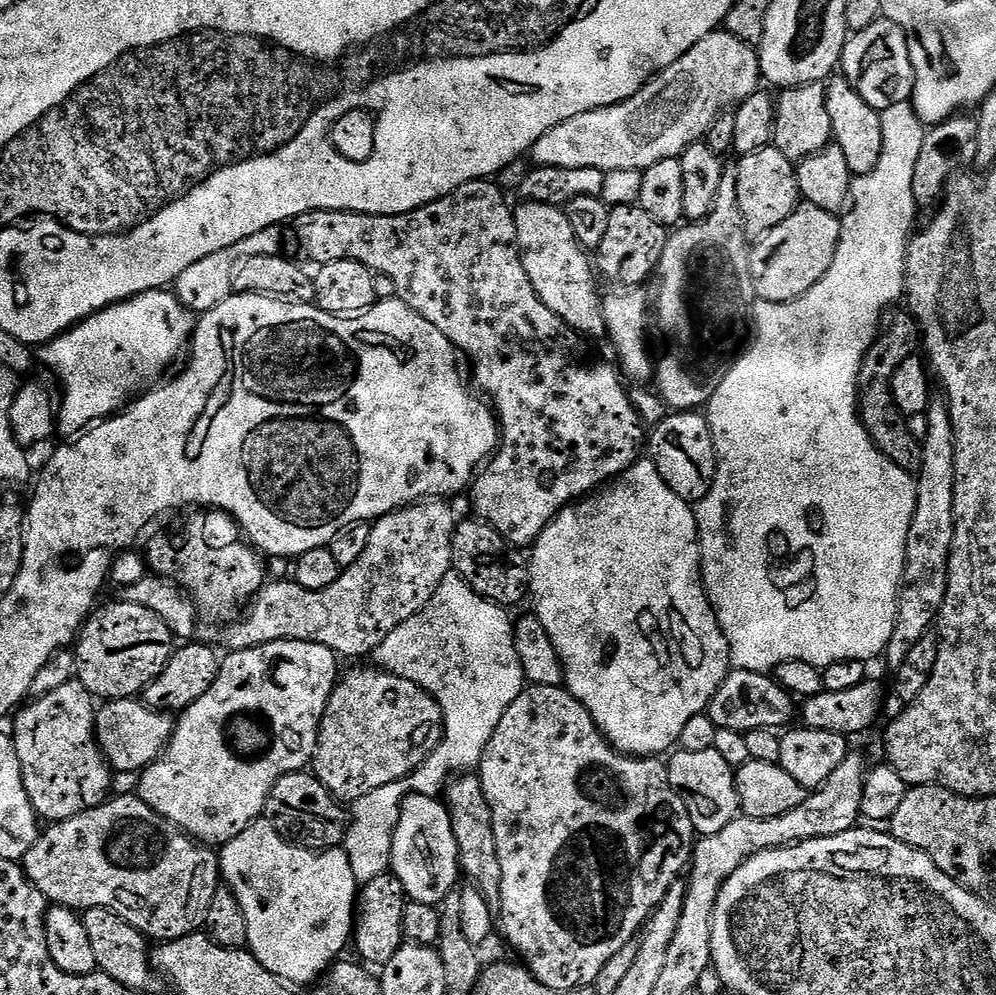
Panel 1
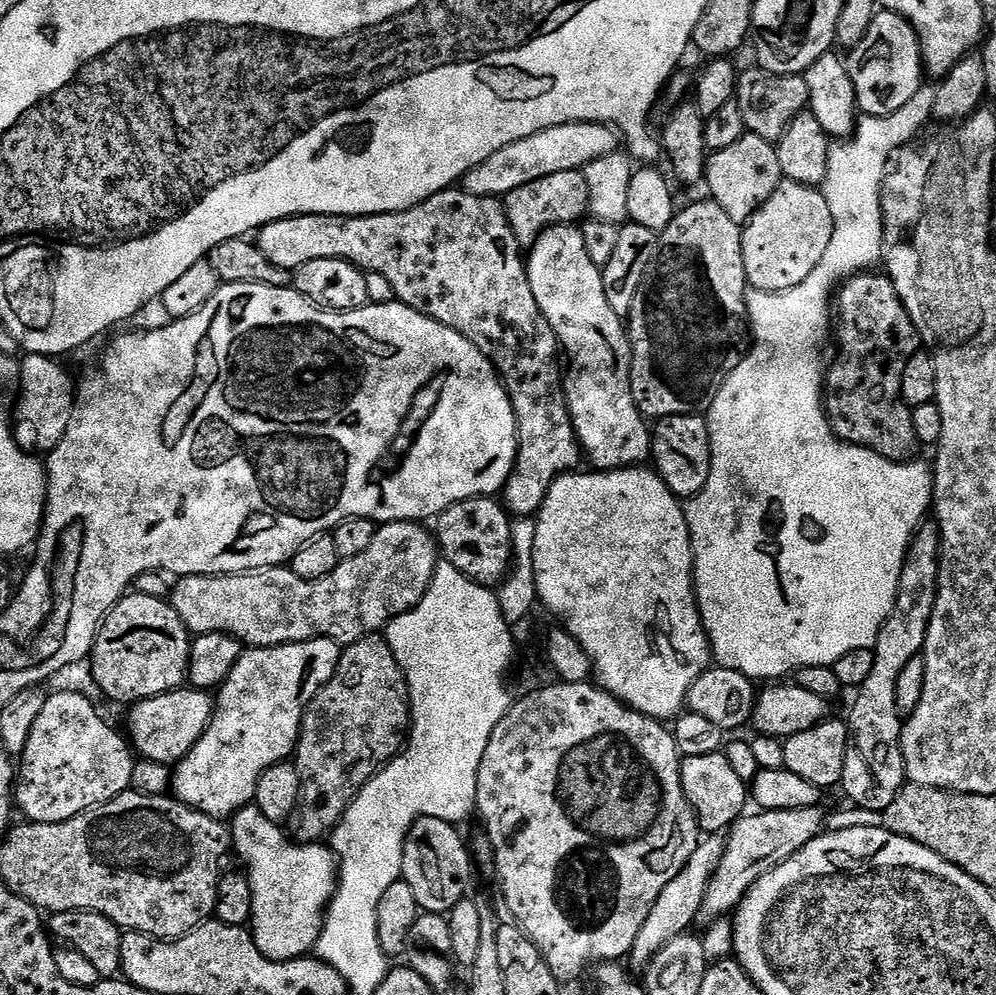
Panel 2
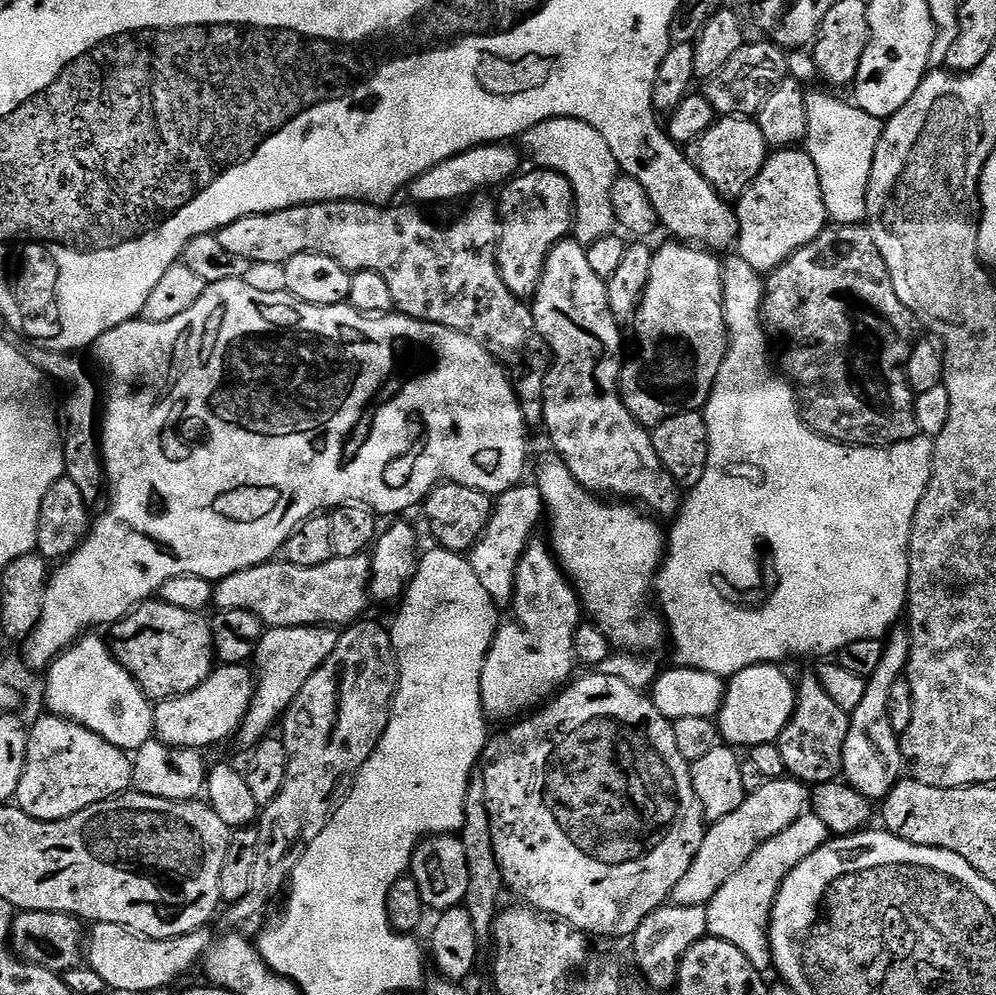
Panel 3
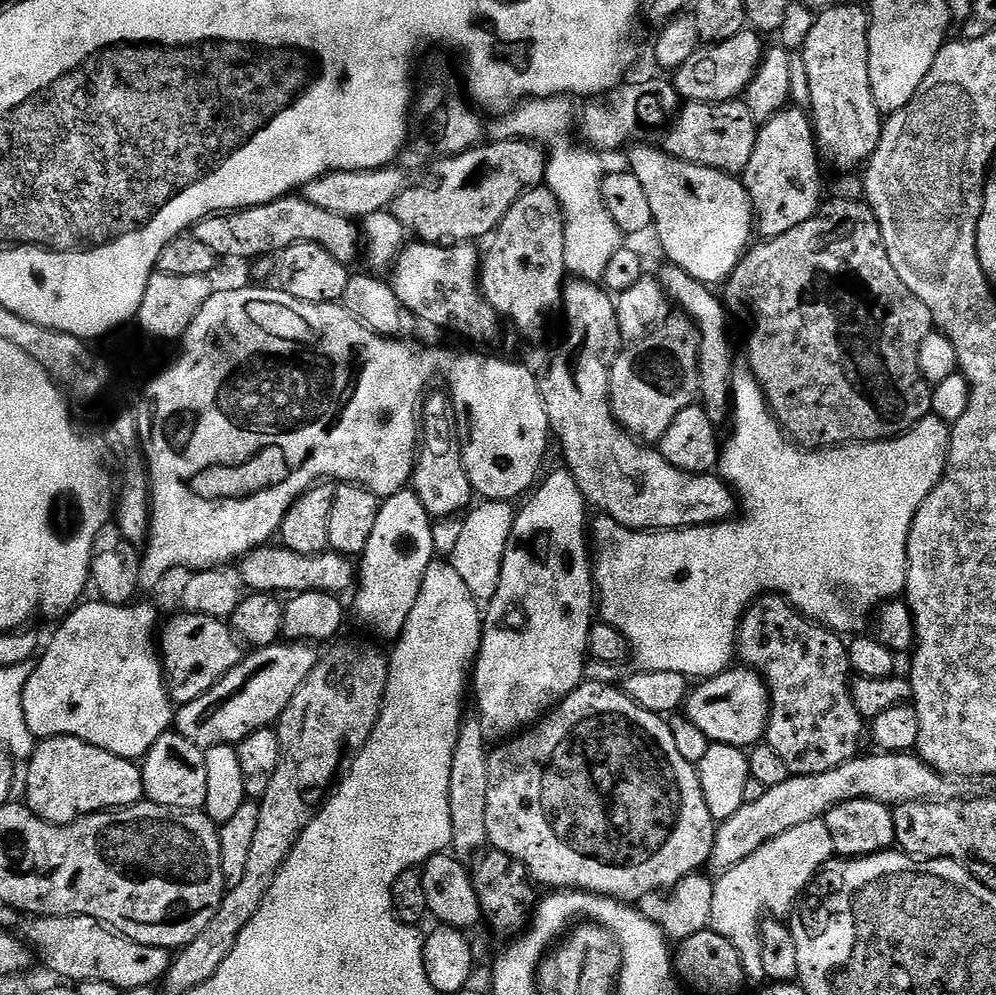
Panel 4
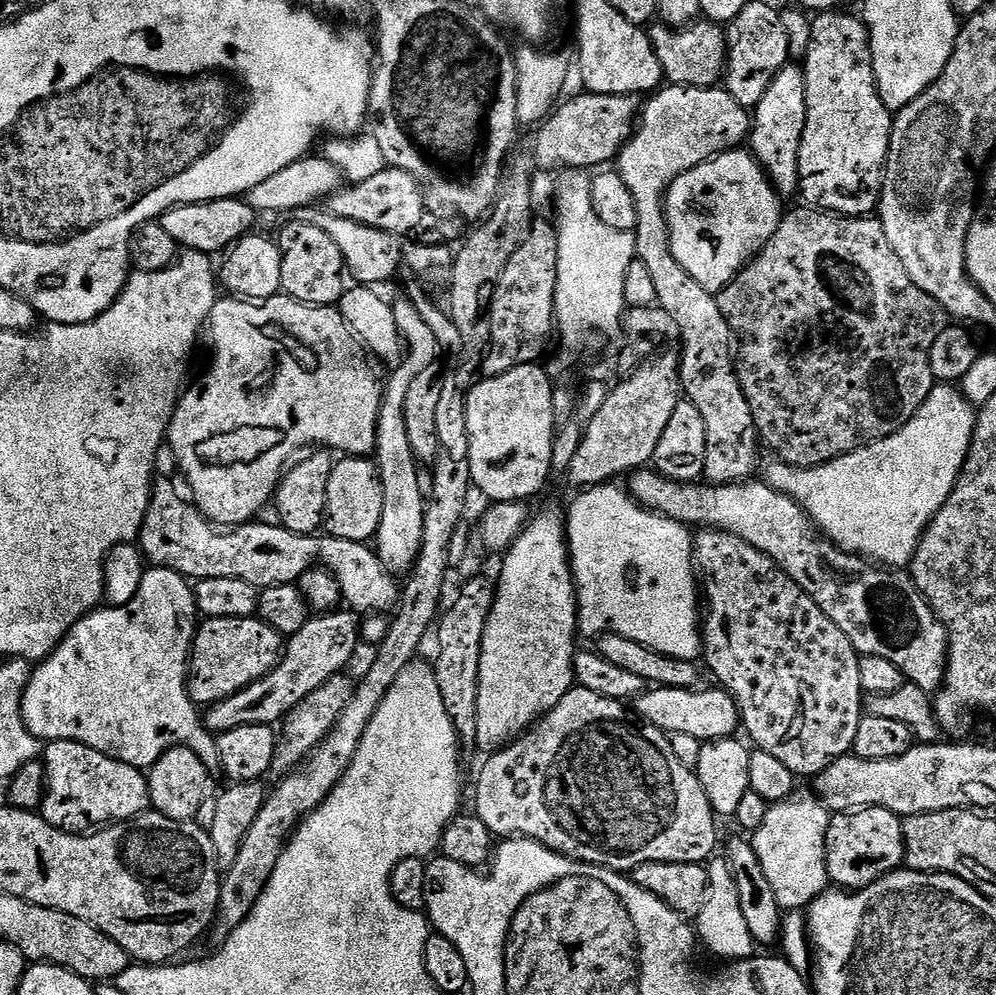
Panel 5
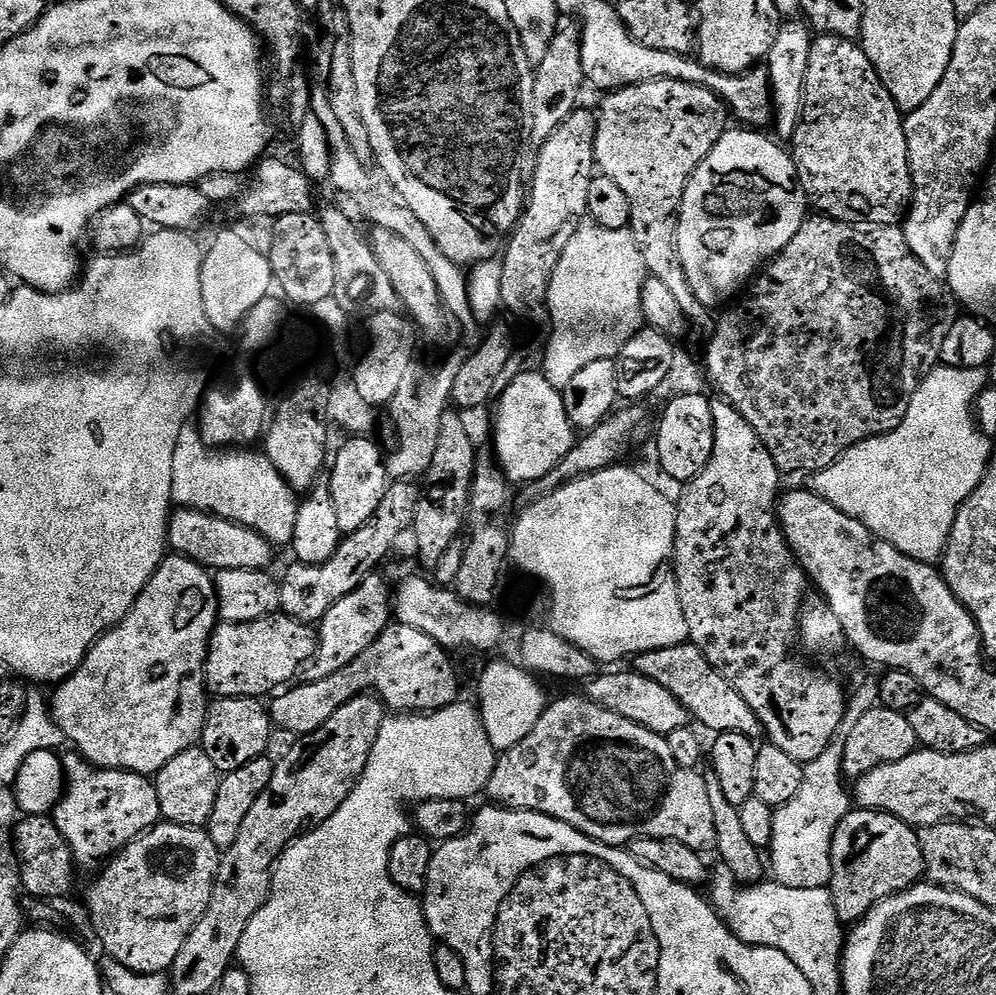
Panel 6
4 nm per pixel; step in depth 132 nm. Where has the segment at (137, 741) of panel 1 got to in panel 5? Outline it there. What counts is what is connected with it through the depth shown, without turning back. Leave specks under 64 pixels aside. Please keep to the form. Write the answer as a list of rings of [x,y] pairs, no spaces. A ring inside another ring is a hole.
[[[337,610],[313,615],[306,626],[298,630],[298,634],[287,637],[282,659],[270,670],[270,674],[258,678],[258,682],[238,690],[222,702],[207,705],[202,716],[204,727],[213,734],[219,734],[251,724],[279,725],[289,712],[294,711],[310,694],[314,694],[318,686],[341,675],[347,669],[344,667],[351,662],[356,647],[361,644],[361,621],[355,611]]]

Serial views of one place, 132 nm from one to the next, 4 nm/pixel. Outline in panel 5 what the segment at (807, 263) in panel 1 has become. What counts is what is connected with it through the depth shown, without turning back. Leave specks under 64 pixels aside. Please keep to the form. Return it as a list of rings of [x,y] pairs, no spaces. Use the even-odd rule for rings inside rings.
[[[789,62],[770,82],[770,90],[762,94],[762,102],[750,116],[750,151],[758,163],[763,164],[769,180],[775,186],[781,197],[796,196],[800,186],[800,171],[798,170],[798,150],[802,142],[802,130],[806,130],[806,86],[804,85],[804,70],[799,63]]]

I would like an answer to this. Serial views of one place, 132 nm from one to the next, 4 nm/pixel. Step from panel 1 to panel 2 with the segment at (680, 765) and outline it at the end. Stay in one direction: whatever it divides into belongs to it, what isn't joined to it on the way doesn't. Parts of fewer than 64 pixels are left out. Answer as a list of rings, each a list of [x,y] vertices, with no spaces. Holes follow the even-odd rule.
[[[723,751],[683,757],[680,761],[680,777],[688,805],[696,813],[696,819],[705,833],[723,833],[745,815],[747,808],[744,807],[750,804],[749,785],[738,778],[738,773],[730,766]]]

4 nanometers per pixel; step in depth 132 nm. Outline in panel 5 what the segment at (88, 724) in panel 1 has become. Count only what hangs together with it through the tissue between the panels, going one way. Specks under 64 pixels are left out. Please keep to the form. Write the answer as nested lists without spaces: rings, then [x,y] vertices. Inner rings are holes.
[[[53,740],[43,749],[44,772],[48,775],[48,793],[42,796],[44,821],[65,832],[87,834],[101,826],[120,824],[123,820],[133,820],[135,816],[149,811],[148,778],[141,769],[130,766],[121,760],[110,758],[85,744],[69,740]]]

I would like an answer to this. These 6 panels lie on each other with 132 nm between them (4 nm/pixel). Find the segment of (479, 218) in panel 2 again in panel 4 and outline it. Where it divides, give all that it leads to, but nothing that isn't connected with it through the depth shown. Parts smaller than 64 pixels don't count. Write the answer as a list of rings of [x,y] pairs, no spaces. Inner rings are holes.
[[[289,194],[281,200],[253,208],[241,208],[239,212],[210,215],[195,225],[194,235],[198,242],[210,246],[218,258],[233,256],[236,260],[249,262],[279,254],[302,242],[330,250],[338,262],[349,266],[355,265],[356,255],[359,257],[362,252],[362,235],[357,221],[342,214],[330,214],[330,210],[322,210],[322,206],[314,206],[314,202],[298,194]],[[423,242],[405,243],[391,269],[390,283],[394,294],[398,294],[398,302],[402,302],[402,306],[412,313],[417,321],[425,320],[436,328],[452,327],[458,335],[465,336],[476,344],[492,344],[500,336],[502,318],[493,310],[481,291],[482,256],[479,251],[476,253],[476,248],[477,245],[472,242],[452,242],[447,246]]]

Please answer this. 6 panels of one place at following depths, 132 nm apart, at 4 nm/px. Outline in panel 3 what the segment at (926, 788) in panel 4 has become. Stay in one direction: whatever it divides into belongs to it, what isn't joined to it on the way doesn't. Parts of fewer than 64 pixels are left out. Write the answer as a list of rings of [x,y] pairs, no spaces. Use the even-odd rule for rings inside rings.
[[[785,778],[769,780],[758,790],[745,795],[742,806],[734,810],[734,814],[726,814],[726,818],[711,821],[707,825],[702,846],[698,846],[698,854],[694,862],[690,862],[690,870],[682,874],[682,882],[674,886],[670,897],[671,903],[682,906],[705,907],[722,890],[726,878],[730,874],[738,874],[742,866],[770,838],[782,834],[798,818],[802,818],[810,808],[810,788],[799,780]]]

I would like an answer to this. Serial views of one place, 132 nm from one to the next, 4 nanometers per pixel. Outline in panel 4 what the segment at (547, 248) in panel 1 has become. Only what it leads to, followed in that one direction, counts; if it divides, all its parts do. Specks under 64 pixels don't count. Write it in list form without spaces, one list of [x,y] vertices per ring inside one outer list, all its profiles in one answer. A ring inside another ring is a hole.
[[[572,278],[564,285],[562,313],[568,319],[568,332],[576,341],[568,344],[552,360],[548,373],[540,380],[540,393],[546,406],[551,435],[560,443],[560,452],[569,474],[573,476],[585,502],[597,513],[609,516],[624,528],[638,532],[675,532],[703,524],[722,524],[737,515],[738,497],[716,474],[678,470],[652,446],[645,446],[621,428],[608,400],[612,363],[622,348],[616,300],[599,283]]]

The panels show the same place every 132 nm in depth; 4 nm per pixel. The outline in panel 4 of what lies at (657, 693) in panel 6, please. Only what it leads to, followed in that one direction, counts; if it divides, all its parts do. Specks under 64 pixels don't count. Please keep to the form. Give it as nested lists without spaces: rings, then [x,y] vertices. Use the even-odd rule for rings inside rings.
[[[733,666],[727,672],[705,679],[691,689],[686,701],[686,715],[708,741],[751,749],[765,739],[768,730],[768,688],[759,672],[747,666]]]

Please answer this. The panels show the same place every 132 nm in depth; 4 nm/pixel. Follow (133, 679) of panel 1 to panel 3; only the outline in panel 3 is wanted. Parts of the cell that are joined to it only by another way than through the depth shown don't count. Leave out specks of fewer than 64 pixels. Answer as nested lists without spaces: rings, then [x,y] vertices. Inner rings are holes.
[[[153,598],[111,625],[110,647],[116,660],[133,676],[144,695],[153,702],[190,694],[214,671],[216,651],[207,615],[178,610]]]

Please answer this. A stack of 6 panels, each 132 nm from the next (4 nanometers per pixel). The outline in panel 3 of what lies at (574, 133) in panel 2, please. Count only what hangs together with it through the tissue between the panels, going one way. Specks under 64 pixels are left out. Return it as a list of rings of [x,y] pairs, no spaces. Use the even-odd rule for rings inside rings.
[[[504,142],[481,144],[479,148],[460,152],[454,158],[446,158],[446,162],[426,170],[426,174],[413,180],[406,189],[407,195],[412,195],[417,200],[413,201],[420,206],[425,206],[424,204],[448,204],[451,200],[464,200],[467,196],[482,191],[483,188],[494,187],[493,189],[495,189],[497,186],[503,186],[521,171],[521,153],[517,152],[512,149],[512,146]]]

